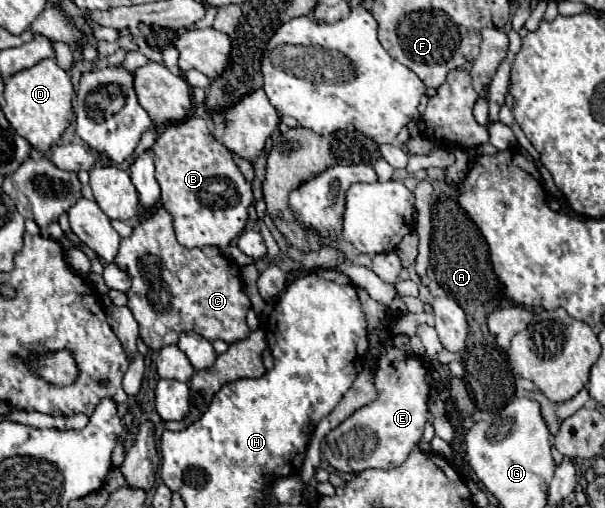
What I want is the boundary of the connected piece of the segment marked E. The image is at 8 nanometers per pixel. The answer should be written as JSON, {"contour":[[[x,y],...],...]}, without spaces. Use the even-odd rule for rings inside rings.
{"contour":[[[387,345],[375,371],[375,385],[383,385],[379,397],[373,403],[357,409],[349,419],[329,431],[323,441],[321,451],[329,465],[343,473],[401,465],[423,437],[423,425],[433,421],[427,409],[429,387],[425,383],[425,373],[427,365],[419,357],[407,357],[401,349]]]}

